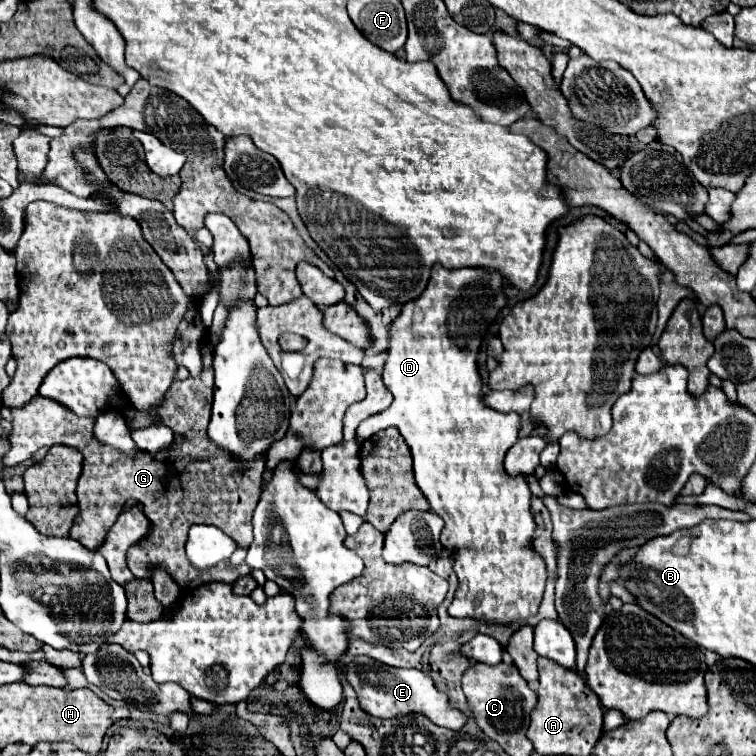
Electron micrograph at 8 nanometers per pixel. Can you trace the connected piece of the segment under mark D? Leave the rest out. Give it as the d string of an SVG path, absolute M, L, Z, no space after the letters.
M432 267L426 289L416 299L404 303L398 317L388 325L390 345L386 351L388 359L384 363L382 379L394 395L394 401L382 413L362 421L356 429L356 439L364 441L374 433L394 425L408 443L414 457L416 485L428 499L430 509L446 523L440 541L444 547L454 549L456 553L454 571L460 585L452 605L448 607L448 613L454 617L512 623L536 615L546 583L546 567L530 547L536 523L530 511L532 493L528 481L524 475L510 475L504 469L504 455L518 439L520 415L500 413L484 403L484 381L478 369L480 345L490 329L490 323L482 319L498 319L500 311L508 303L508 297L504 295L506 285L508 279L504 275L482 267Z

